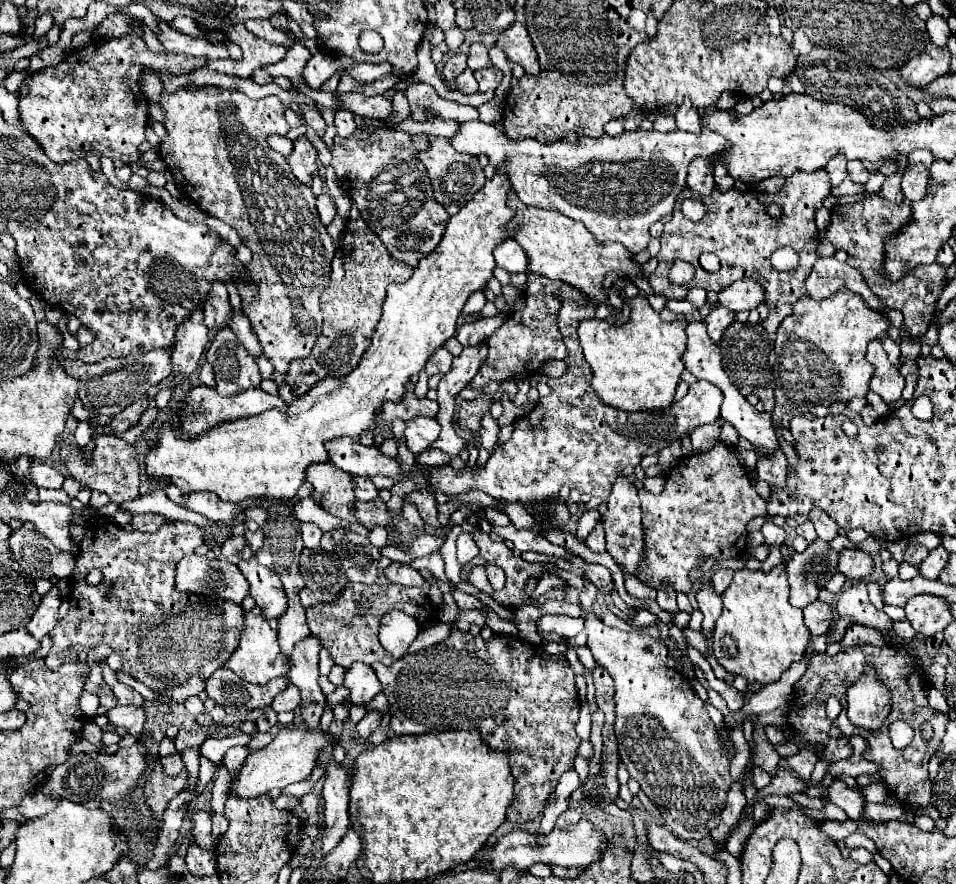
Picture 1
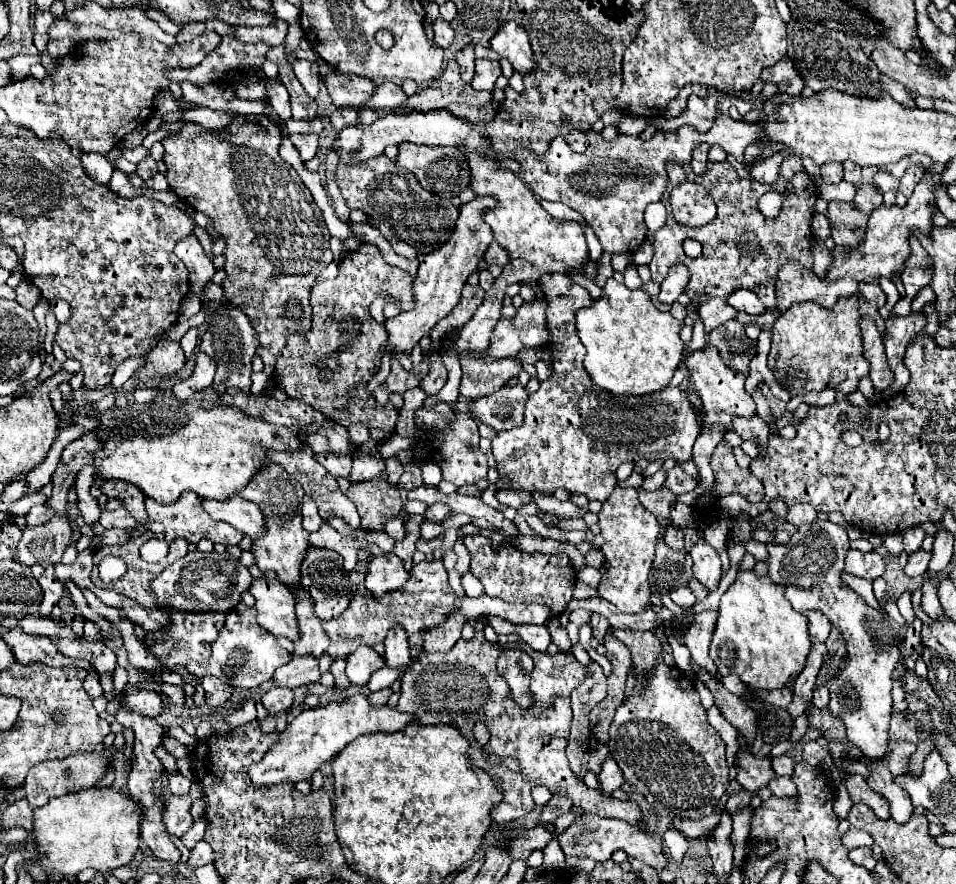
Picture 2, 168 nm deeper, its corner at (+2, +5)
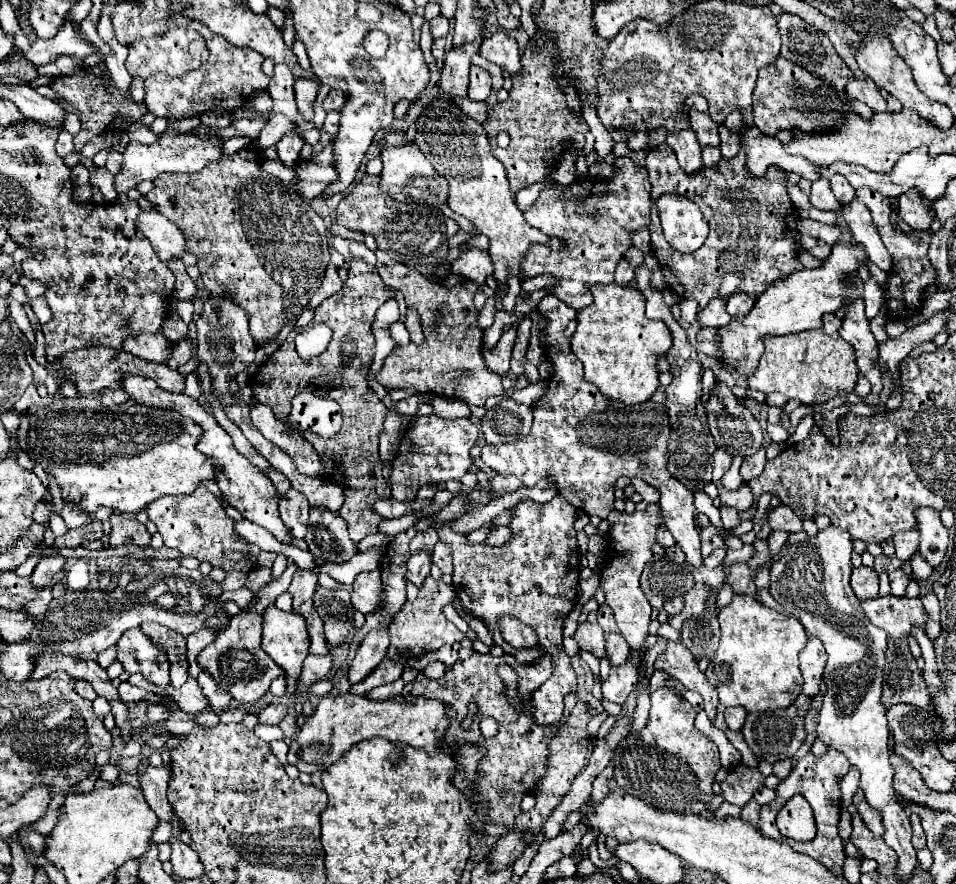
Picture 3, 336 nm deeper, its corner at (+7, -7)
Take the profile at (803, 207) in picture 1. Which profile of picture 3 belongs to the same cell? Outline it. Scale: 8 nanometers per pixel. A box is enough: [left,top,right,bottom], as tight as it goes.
[646,144,802,310]

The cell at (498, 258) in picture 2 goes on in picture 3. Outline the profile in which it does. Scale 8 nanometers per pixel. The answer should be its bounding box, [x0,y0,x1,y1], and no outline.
[452,250,494,286]

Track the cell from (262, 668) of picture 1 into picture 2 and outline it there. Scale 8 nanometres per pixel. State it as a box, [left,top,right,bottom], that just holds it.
[205,606,291,690]

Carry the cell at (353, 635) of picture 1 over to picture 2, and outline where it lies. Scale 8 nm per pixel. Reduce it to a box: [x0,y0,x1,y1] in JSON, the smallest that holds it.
[325,558,455,660]

